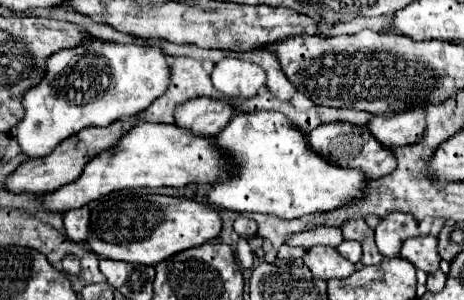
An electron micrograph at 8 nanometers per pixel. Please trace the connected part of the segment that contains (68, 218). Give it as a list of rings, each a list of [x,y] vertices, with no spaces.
[[[89,208],[65,212],[65,234],[73,242],[85,242],[89,238]]]

